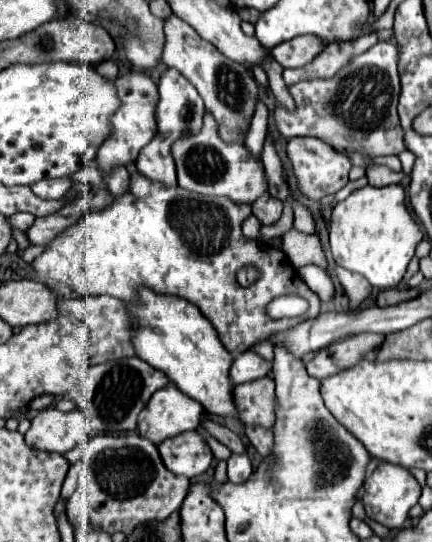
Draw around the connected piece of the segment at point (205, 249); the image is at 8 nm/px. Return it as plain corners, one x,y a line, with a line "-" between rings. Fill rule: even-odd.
135,172
129,180
129,190
103,208
101,212
85,214
77,224
63,230
55,236
41,256
33,260
33,268
39,276
63,282
71,286
81,296
101,296
109,294
119,300
133,300
137,286
149,286
155,292
175,294
191,304
195,304
203,316
215,326
219,340
231,354
241,354
249,350
253,344
267,340
275,332
285,332
297,326
301,320
309,320
317,316
321,310
321,300
313,294
299,278
295,278
295,270
287,256
265,244
255,242
243,236
241,224
251,216
249,204
237,204
223,196
203,196
195,192
187,192
179,186
165,186
153,180
147,180
143,174
-
241,268
255,268
259,278
253,282
253,288
241,288
237,282
237,272
-
285,294
299,294
309,302
309,310
297,318
279,318
273,320
267,314
267,304

